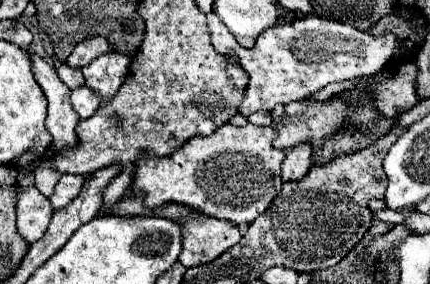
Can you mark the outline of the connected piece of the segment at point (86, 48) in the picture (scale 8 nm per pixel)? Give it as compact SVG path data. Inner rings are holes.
M94 36L94 38L88 38L88 40L82 40L76 44L74 52L68 56L66 64L68 66L78 66L78 68L84 68L86 64L90 64L94 58L102 56L102 54L110 54L110 52L116 52L114 46L110 44L108 38L104 36Z

